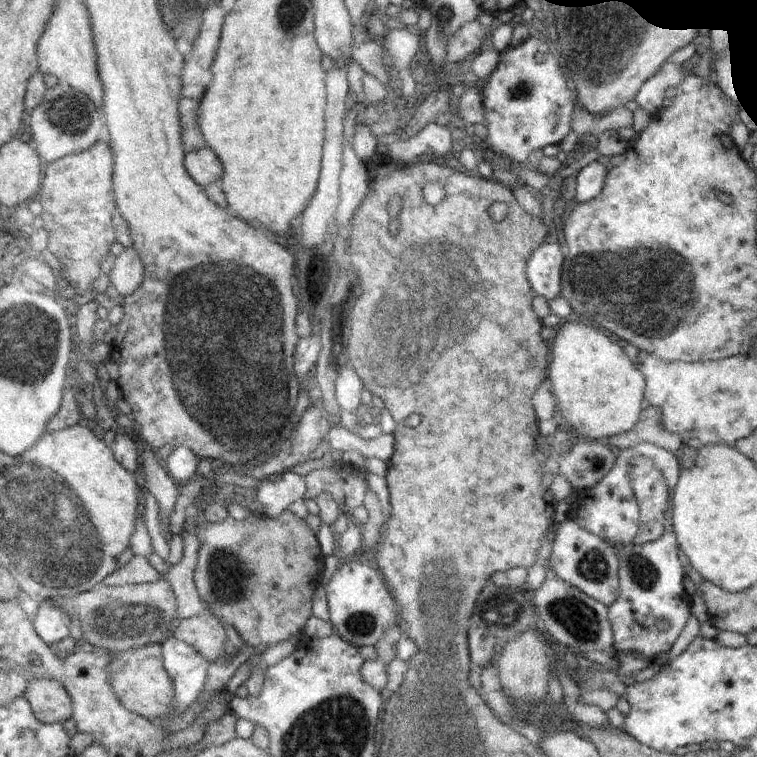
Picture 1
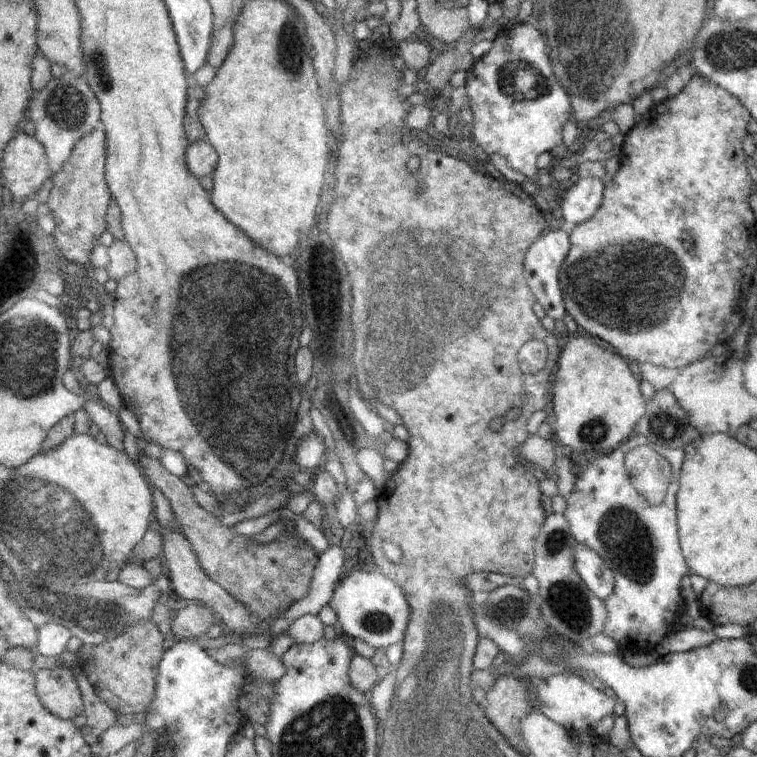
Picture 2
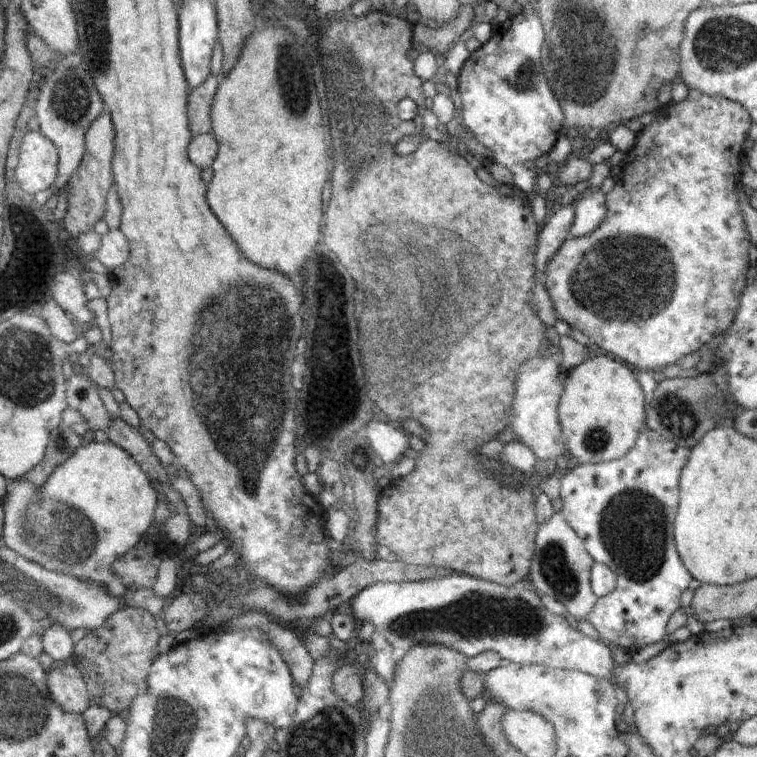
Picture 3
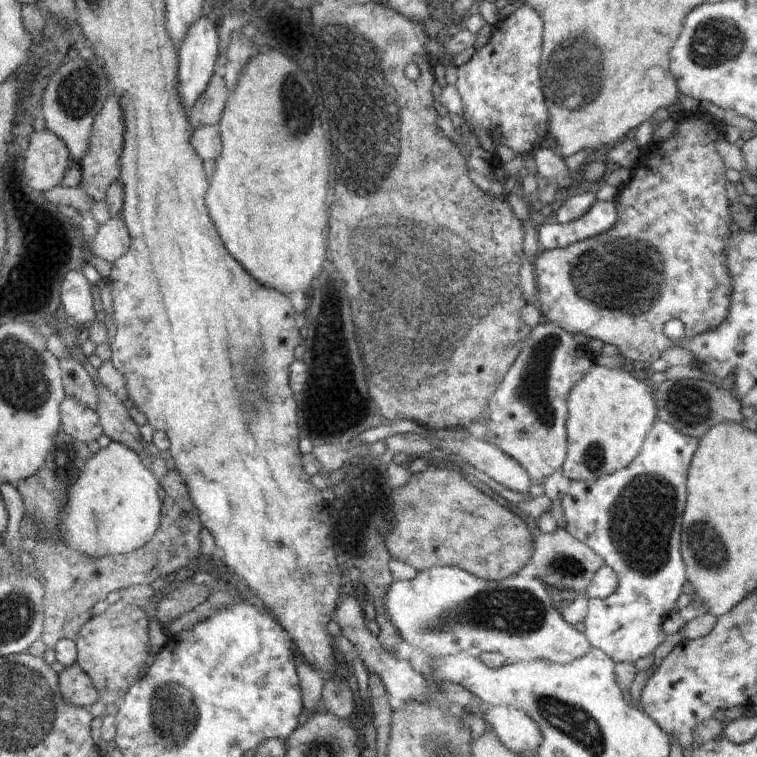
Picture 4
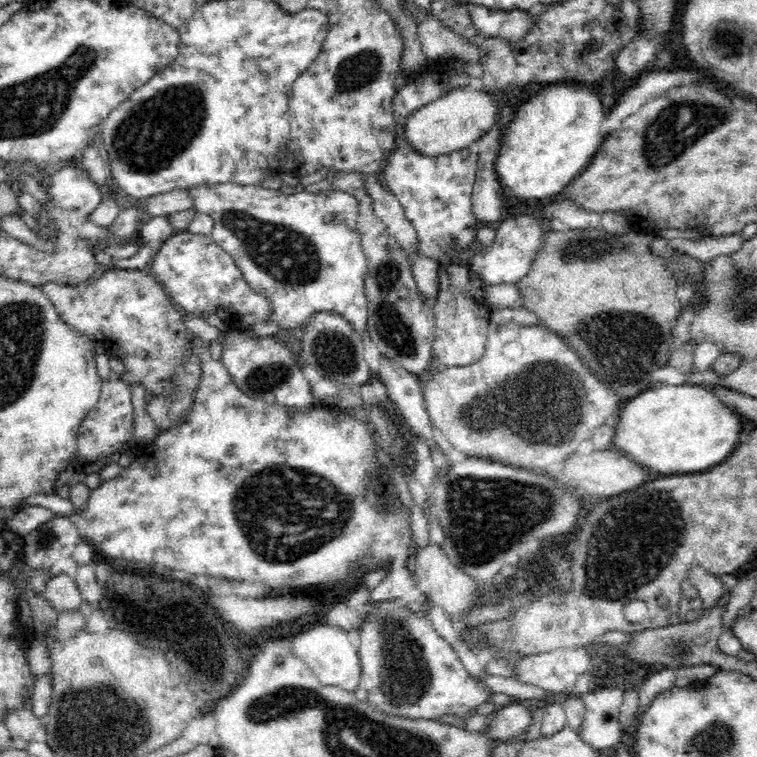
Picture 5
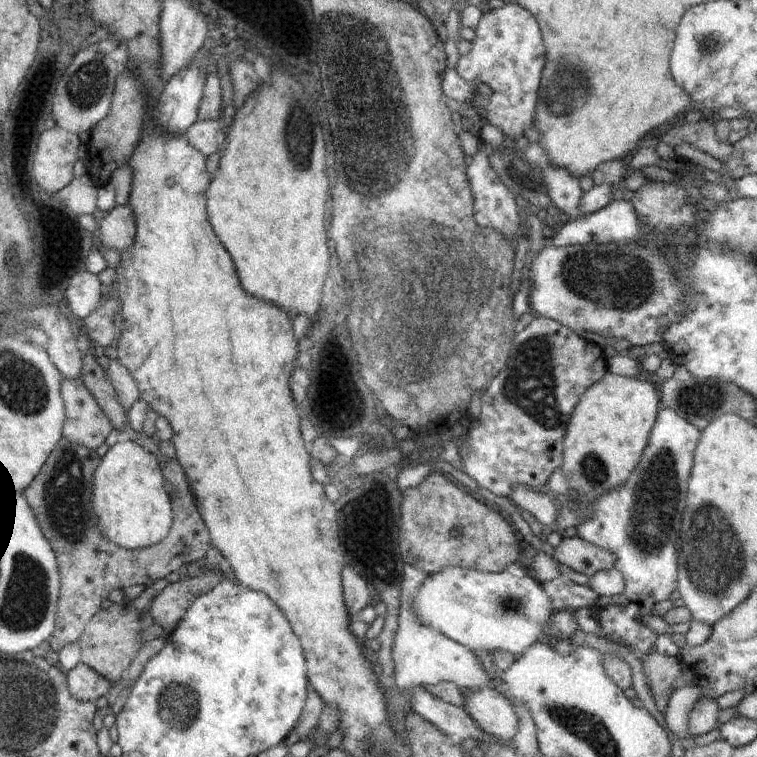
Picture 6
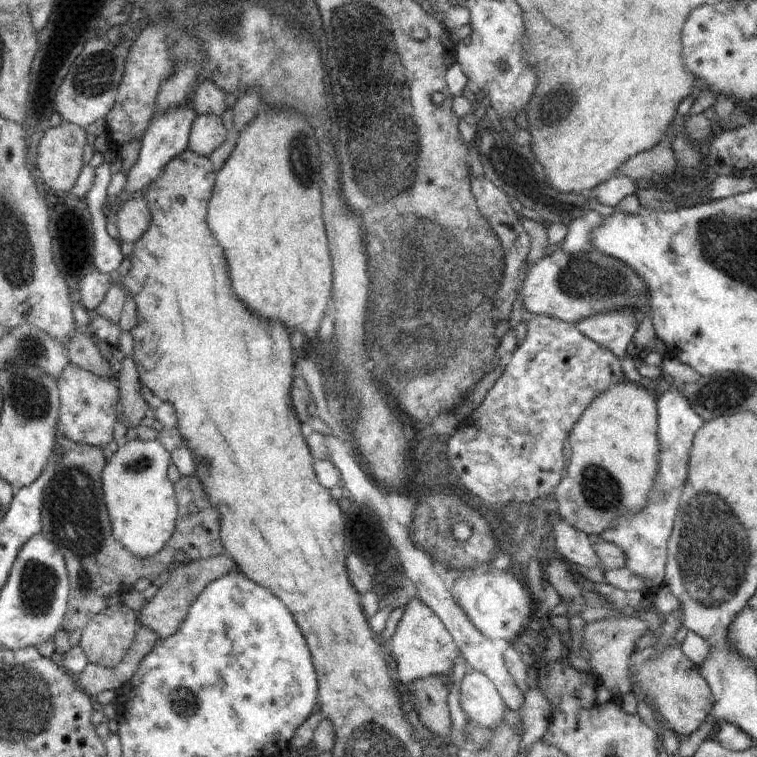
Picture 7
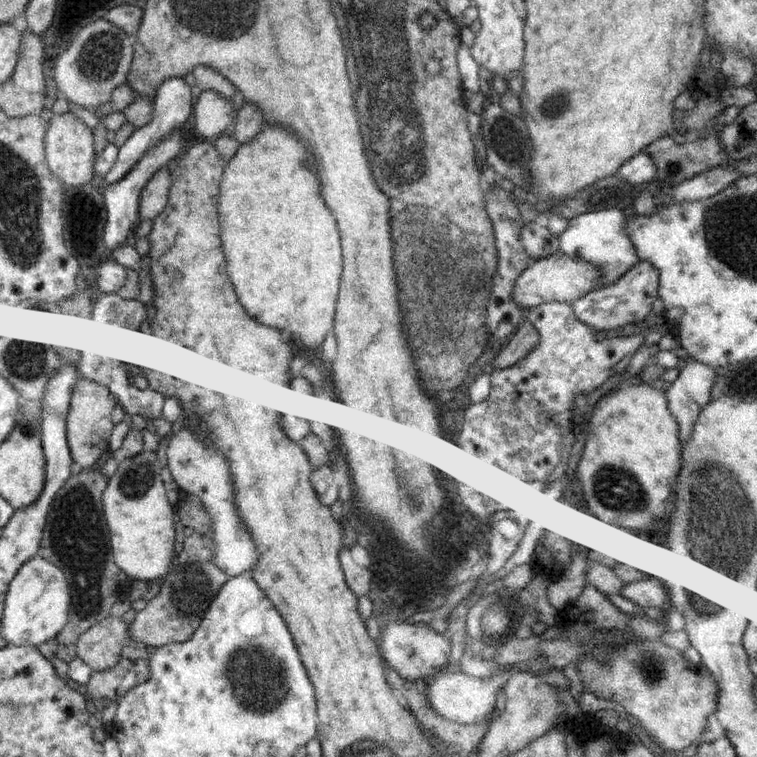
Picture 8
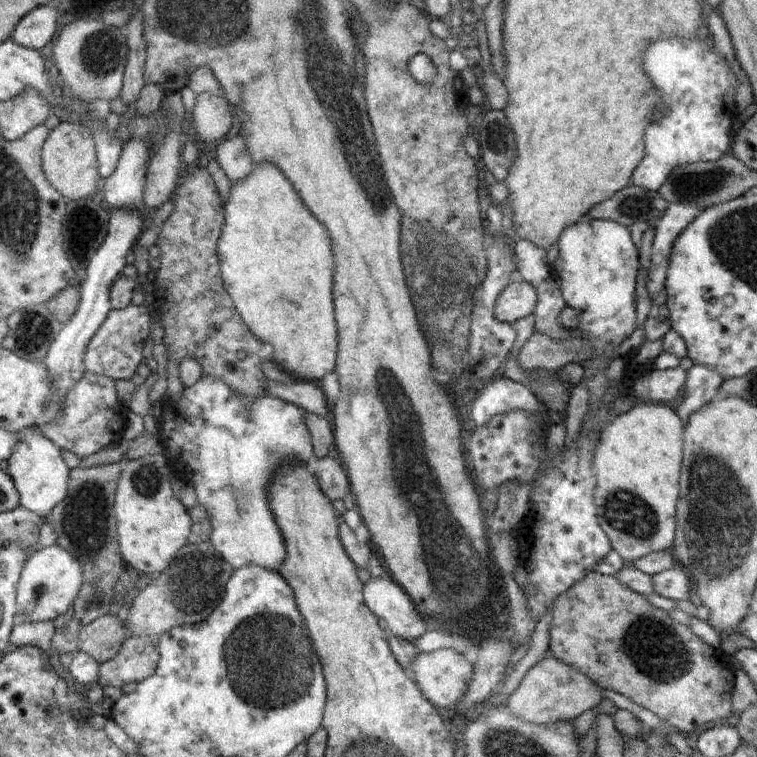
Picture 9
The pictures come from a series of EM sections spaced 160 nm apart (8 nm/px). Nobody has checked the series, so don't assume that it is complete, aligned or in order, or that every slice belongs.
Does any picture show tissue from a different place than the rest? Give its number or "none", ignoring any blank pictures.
5

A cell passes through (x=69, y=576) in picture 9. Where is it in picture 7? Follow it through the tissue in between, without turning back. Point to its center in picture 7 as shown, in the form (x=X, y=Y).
(x=32, y=610)

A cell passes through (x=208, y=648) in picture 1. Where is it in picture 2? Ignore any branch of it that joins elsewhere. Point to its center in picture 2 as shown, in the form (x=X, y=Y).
(x=193, y=621)

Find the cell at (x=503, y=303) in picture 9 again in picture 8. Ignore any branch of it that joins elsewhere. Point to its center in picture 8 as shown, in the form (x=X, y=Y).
(x=558, y=278)

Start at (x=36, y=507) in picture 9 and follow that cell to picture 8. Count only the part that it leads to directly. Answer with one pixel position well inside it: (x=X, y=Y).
(x=20, y=468)

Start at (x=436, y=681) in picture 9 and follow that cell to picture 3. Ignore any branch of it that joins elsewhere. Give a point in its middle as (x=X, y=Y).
(x=531, y=733)

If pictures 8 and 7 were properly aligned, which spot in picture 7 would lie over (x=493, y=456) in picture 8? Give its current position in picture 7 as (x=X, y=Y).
(x=488, y=468)

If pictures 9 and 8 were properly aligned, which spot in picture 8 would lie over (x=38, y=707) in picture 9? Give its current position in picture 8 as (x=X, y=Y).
(x=35, y=715)

